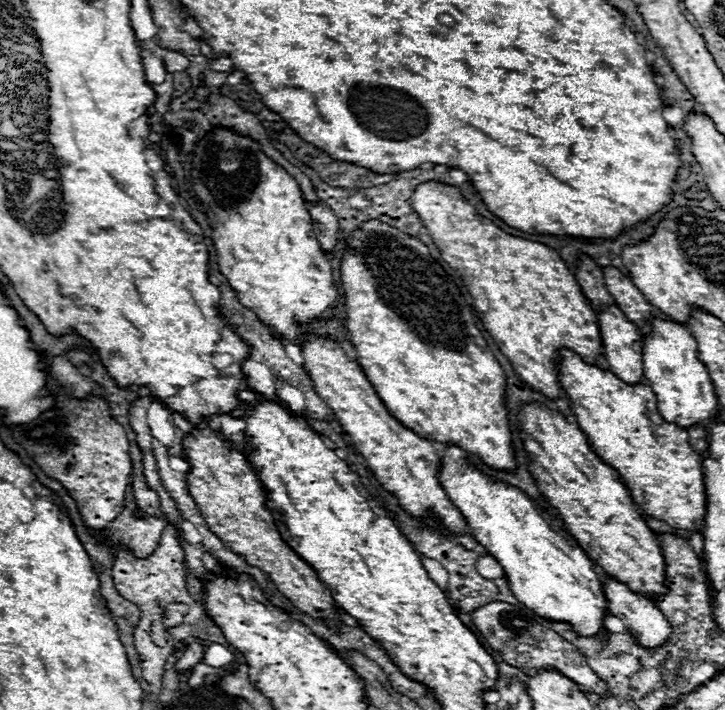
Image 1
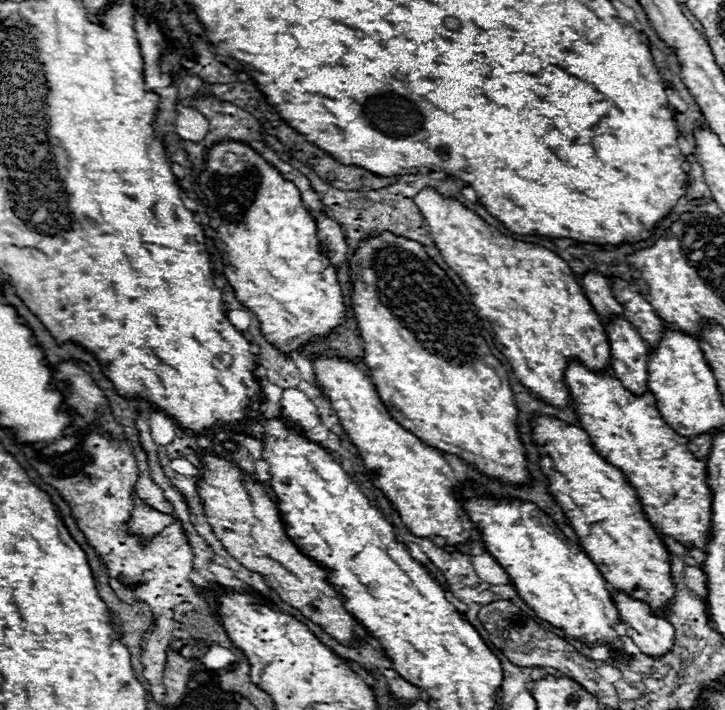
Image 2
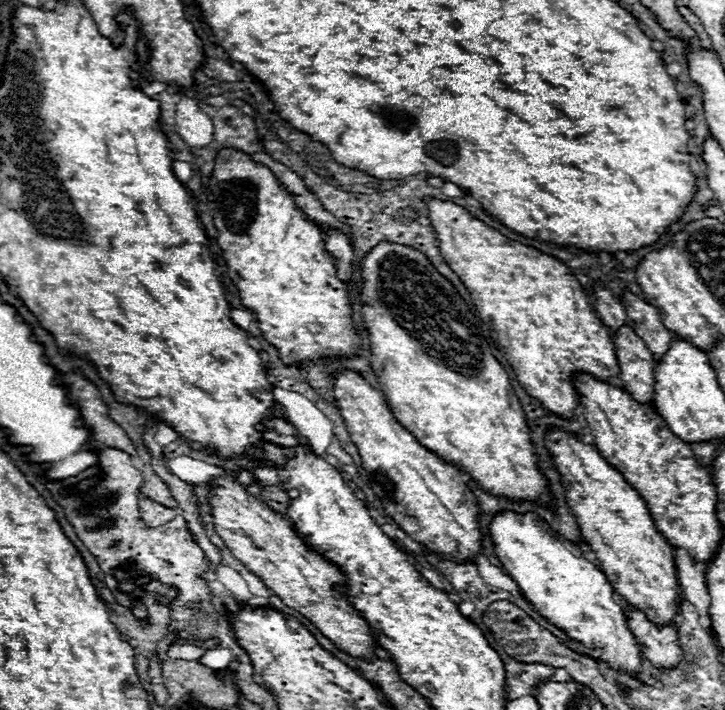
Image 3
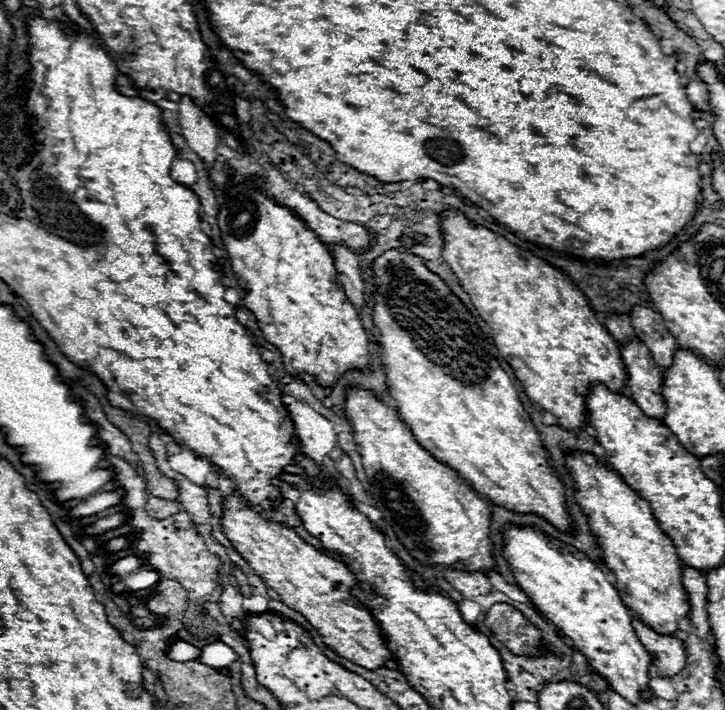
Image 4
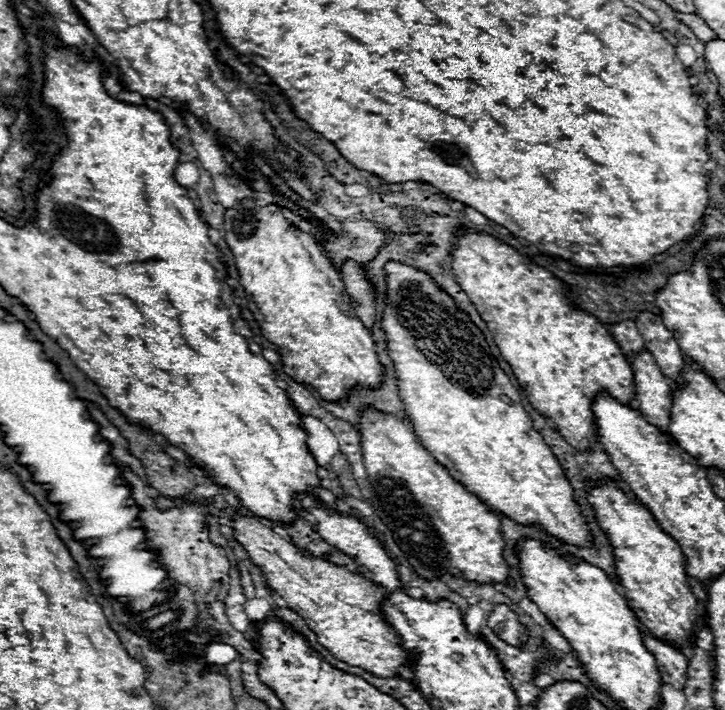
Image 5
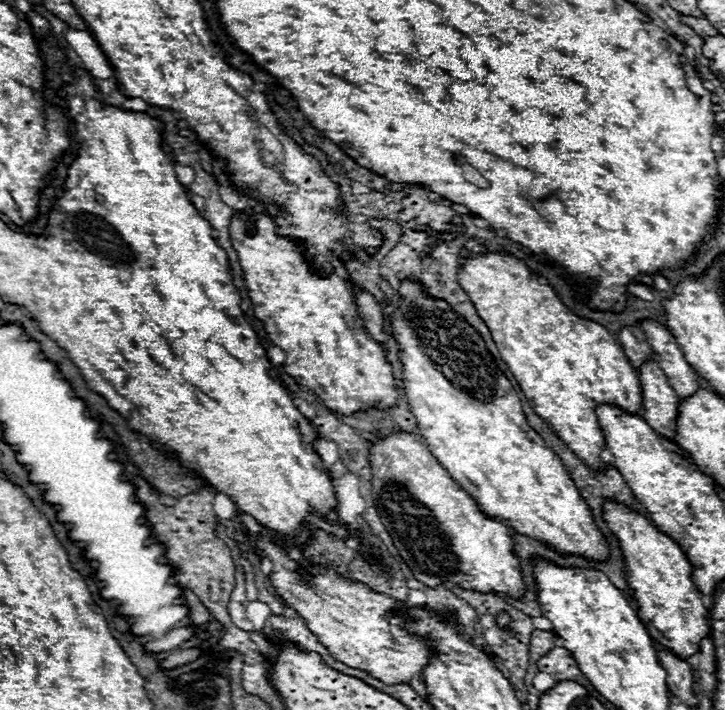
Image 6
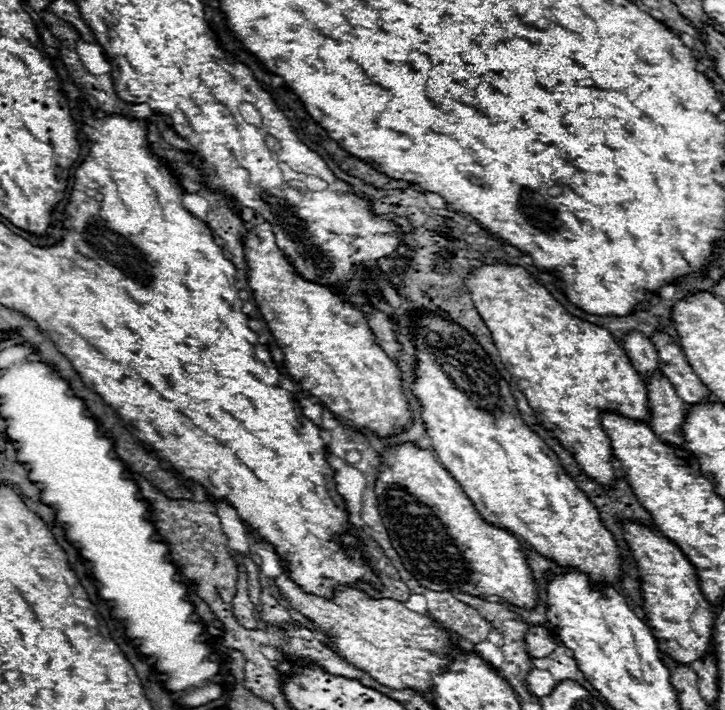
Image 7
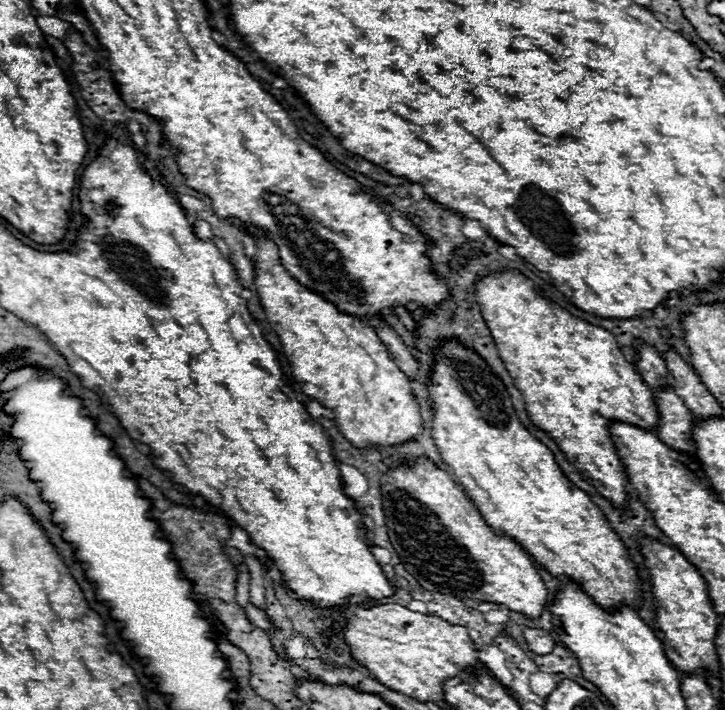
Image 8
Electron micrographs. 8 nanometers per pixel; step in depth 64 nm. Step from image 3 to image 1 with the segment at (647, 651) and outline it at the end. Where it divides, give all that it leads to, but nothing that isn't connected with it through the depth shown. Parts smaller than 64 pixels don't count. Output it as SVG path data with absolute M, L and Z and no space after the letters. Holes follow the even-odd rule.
M602 574L602 586L604 586L604 590L606 590L606 602L610 602L610 606L608 606L610 614L618 616L618 618L626 624L626 628L638 638L638 642L640 642L644 648L658 648L658 646L662 646L662 644L668 640L672 628L670 628L668 620L662 616L662 612L654 606L652 600L648 600L648 598L644 598L644 596L632 592L626 584L616 582L616 580L610 578L608 574Z

